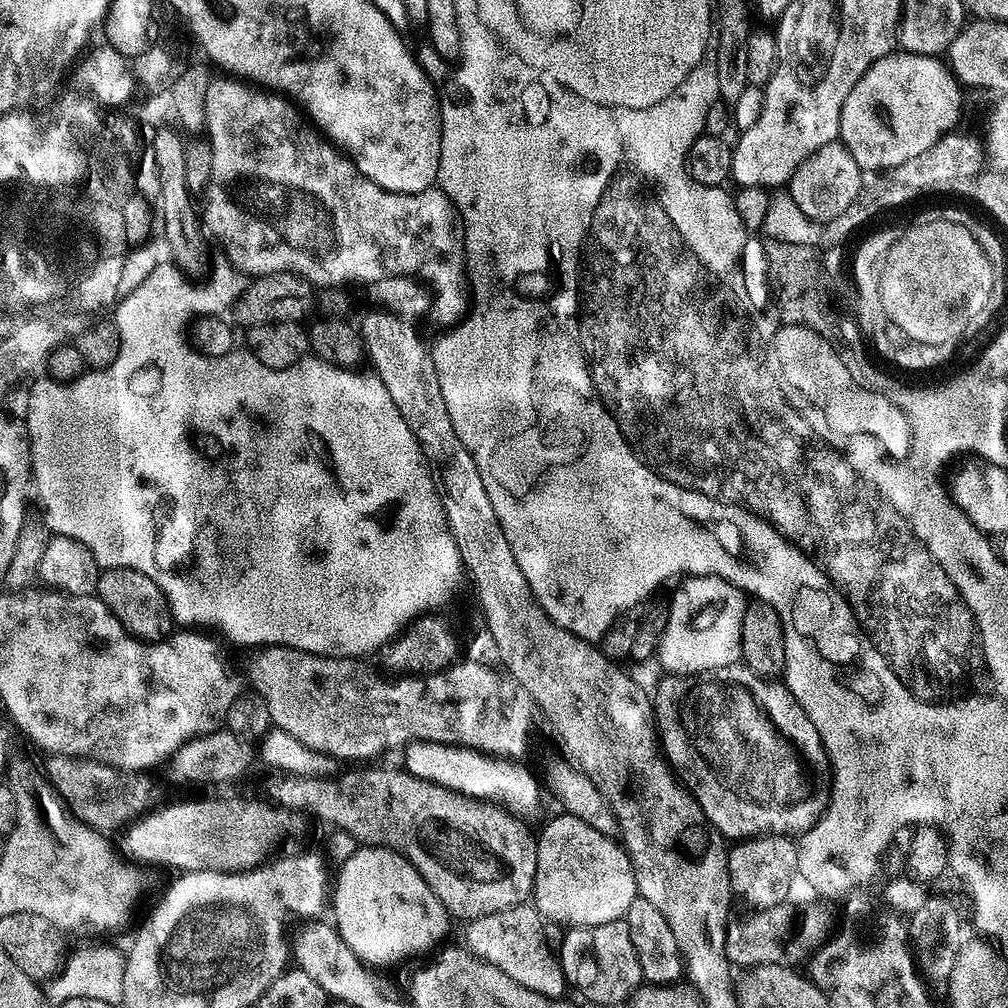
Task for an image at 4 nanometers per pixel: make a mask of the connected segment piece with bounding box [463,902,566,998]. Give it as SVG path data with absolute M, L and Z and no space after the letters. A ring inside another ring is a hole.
M525 902L498 914L486 914L477 920L467 921L463 943L468 951L490 966L498 966L502 974L514 978L518 986L534 990L543 996L557 998L565 995L566 981L557 953L552 952L544 937L545 921L531 903Z

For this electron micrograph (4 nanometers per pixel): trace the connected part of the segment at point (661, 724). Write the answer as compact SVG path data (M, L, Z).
M742 662L731 664L725 668L715 668L709 672L696 672L692 676L668 674L663 678L665 680L657 686L656 692L654 688L652 713L656 715L656 735L660 738L664 759L668 761L669 768L675 772L676 779L688 789L688 793L698 802L698 806L702 806L702 814L706 814L708 821L724 837L732 842L743 842L757 836L799 838L818 823L820 817L828 809L830 785L834 779L832 765L828 762L828 755L818 730L814 730L814 722L810 722L806 710L802 710L802 706L796 701L787 684L759 676Z

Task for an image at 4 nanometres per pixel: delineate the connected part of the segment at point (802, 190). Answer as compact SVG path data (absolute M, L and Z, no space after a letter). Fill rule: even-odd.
M834 139L826 142L826 146L814 150L814 154L810 154L810 158L806 158L806 162L802 162L798 170L794 170L786 185L786 192L792 196L803 214L806 214L806 218L821 226L837 217L853 202L858 195L861 179L862 170L858 162L854 162L854 154L850 154L850 150L846 150L839 139Z

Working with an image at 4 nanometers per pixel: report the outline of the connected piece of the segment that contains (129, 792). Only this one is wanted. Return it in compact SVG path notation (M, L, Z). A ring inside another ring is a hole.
M49 755L47 760L46 775L69 811L99 832L119 833L161 803L160 788L151 771L126 772L108 764L99 764L96 760L81 760L72 756Z

